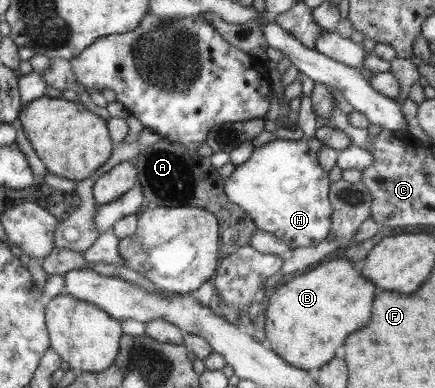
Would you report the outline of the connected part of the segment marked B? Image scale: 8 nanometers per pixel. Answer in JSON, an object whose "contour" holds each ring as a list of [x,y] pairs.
{"contour":[[[346,258],[321,261],[316,268],[301,271],[301,274],[290,282],[277,288],[270,288],[267,292],[269,300],[264,306],[265,344],[279,358],[295,368],[304,371],[321,368],[326,362],[332,360],[335,350],[343,344],[343,340],[351,332],[363,328],[369,322],[375,287],[372,282],[367,282],[359,274],[358,265]]]}

